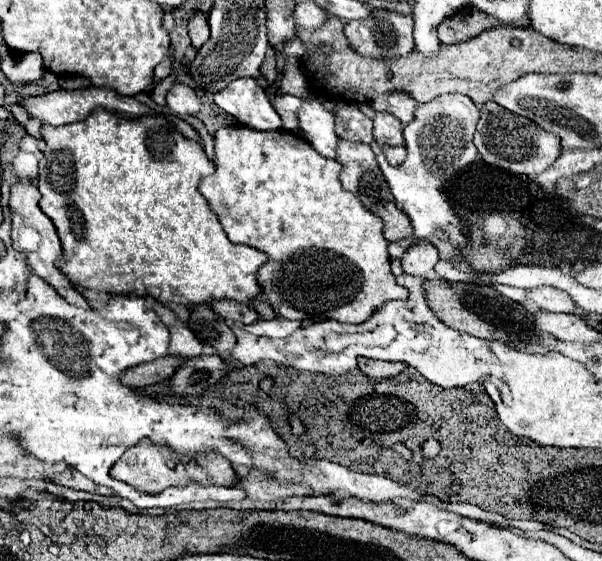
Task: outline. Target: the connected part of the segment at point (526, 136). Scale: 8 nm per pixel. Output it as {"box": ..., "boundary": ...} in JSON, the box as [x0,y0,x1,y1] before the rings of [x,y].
{"box":[474,102,560,176],"boundary":[[[488,102],[482,106],[480,120],[476,124],[474,144],[486,164],[504,168],[514,174],[526,174],[526,176],[544,172],[560,156],[560,138],[558,136],[544,132],[542,128],[532,124],[532,120],[516,116],[496,102]]]}

